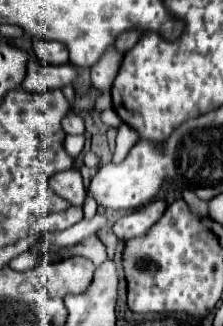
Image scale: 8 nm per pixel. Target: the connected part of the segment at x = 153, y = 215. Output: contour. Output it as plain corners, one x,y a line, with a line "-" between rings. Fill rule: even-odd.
155,199
151,201
149,205
133,211
133,213
127,213
123,215
121,219
115,221
113,225
113,233
121,239
121,241
127,241
127,239
133,239
133,237
139,237
143,235
153,223
159,221
159,217
165,213
167,209
167,203
161,201
161,199

